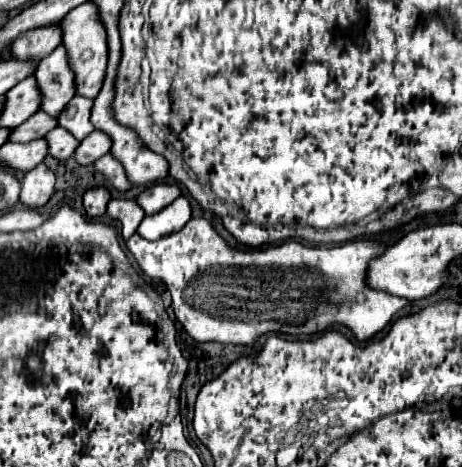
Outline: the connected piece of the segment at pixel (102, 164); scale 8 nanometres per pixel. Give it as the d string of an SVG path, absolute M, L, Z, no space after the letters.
M110 153L104 155L102 159L98 159L98 161L94 163L94 167L96 167L100 173L104 173L118 191L128 191L128 189L132 187L130 181L128 181L128 177L126 177L126 171L124 171L122 163L120 163L118 159L114 159Z

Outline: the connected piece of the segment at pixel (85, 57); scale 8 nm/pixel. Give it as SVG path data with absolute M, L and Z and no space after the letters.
M92 1L78 5L74 11L70 11L70 15L66 15L66 19L62 19L60 25L62 25L62 31L64 31L62 45L68 47L70 65L76 73L78 95L94 99L98 95L98 91L102 89L102 81L104 81L104 75L106 75L106 63L108 63L106 29L104 29L104 23L100 19L98 5L92 3Z

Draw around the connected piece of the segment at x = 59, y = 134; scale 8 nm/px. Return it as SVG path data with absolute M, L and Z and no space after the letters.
M62 127L50 131L50 135L46 135L46 141L48 141L48 147L50 147L50 155L54 159L60 159L60 161L72 157L76 147L80 145L80 141Z

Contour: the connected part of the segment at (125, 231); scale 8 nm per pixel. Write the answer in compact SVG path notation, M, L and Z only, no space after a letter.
M112 199L108 203L108 217L120 223L120 231L124 239L136 233L144 215L146 213L142 211L142 207L138 207L134 199Z

